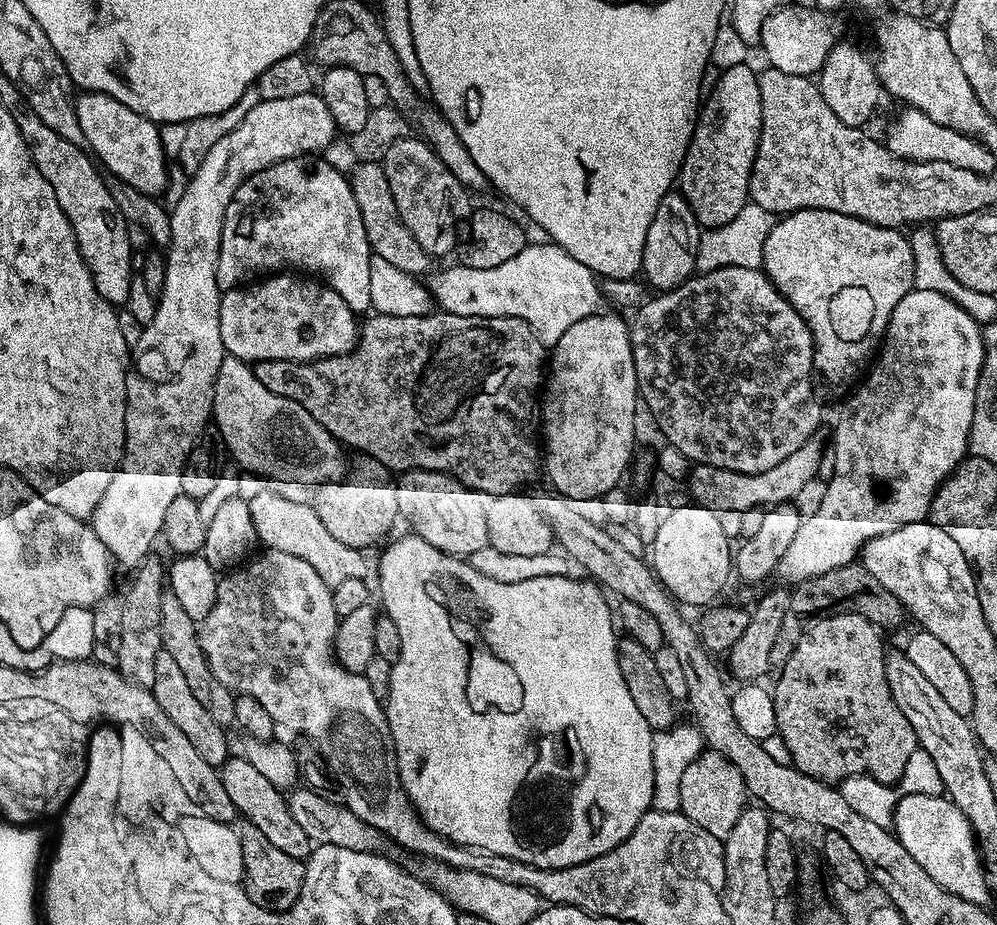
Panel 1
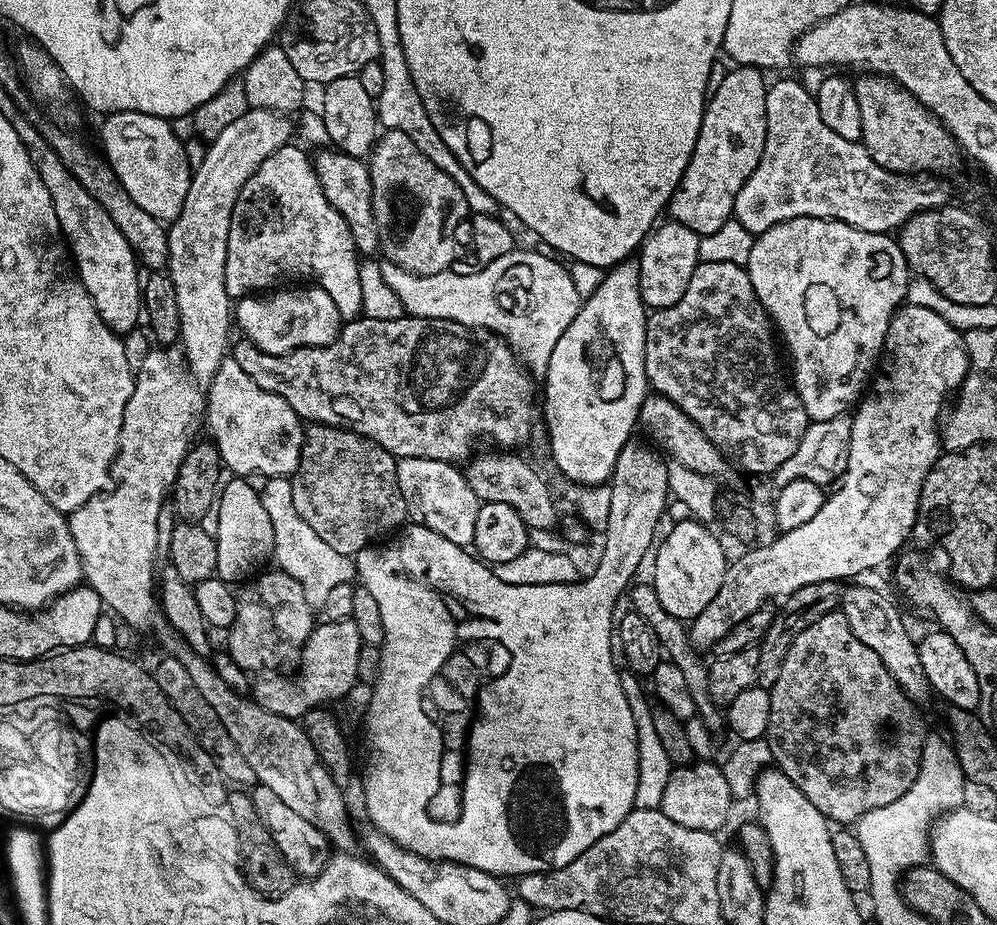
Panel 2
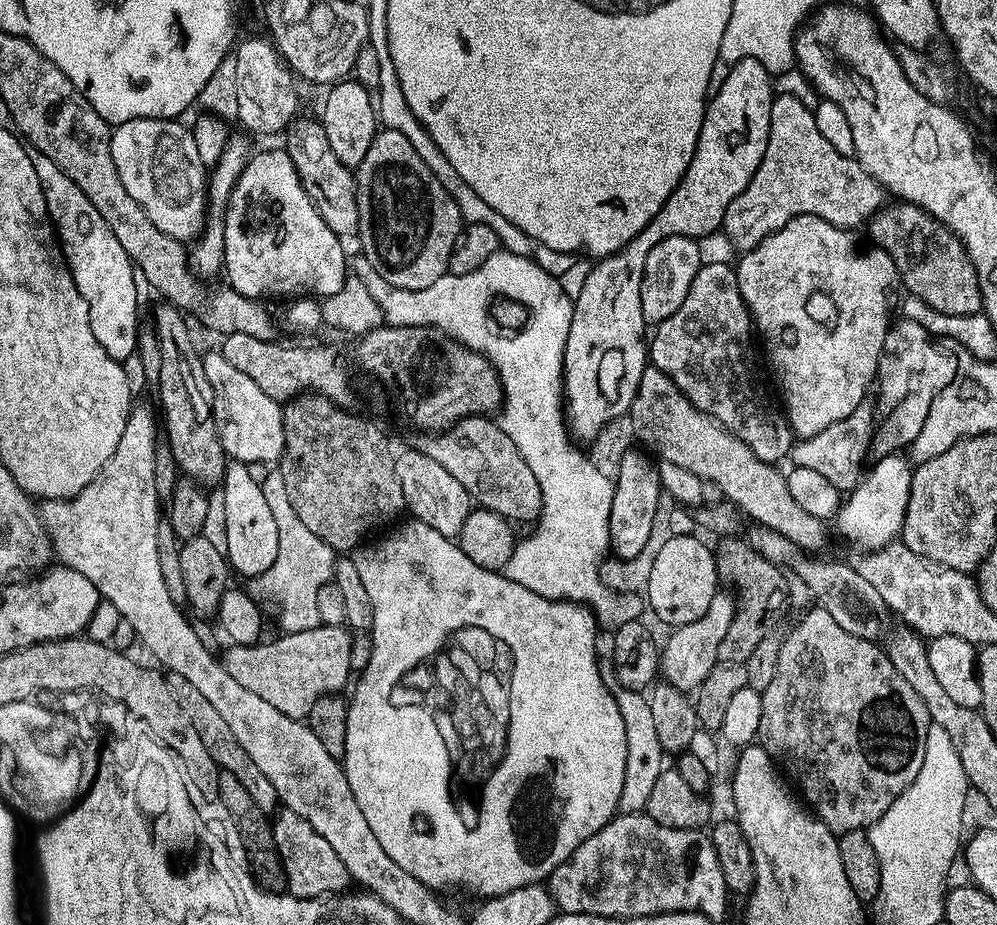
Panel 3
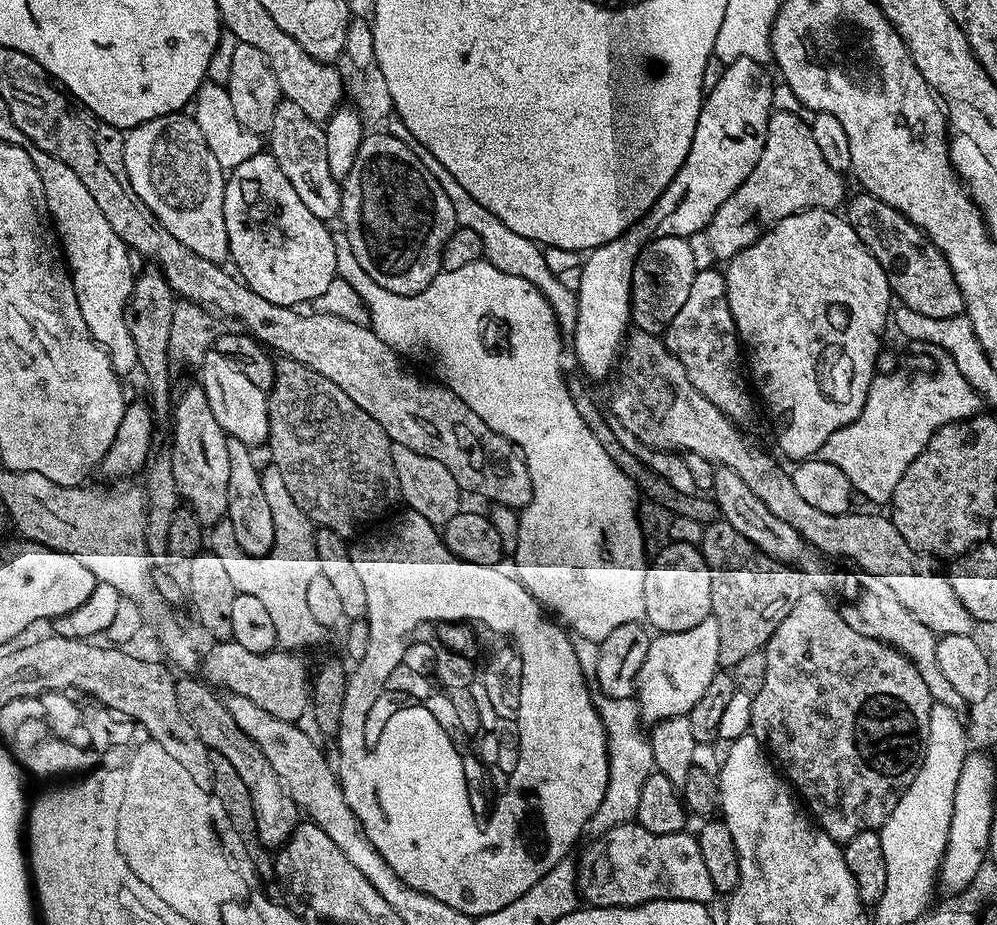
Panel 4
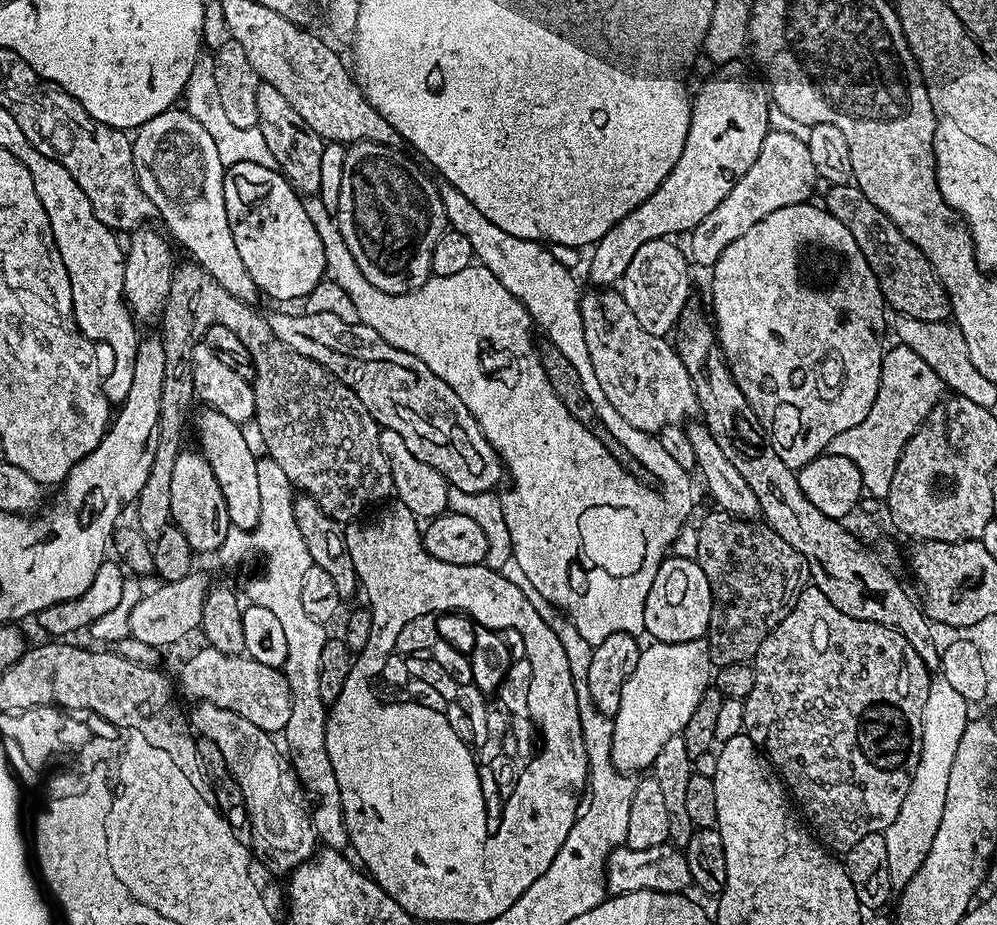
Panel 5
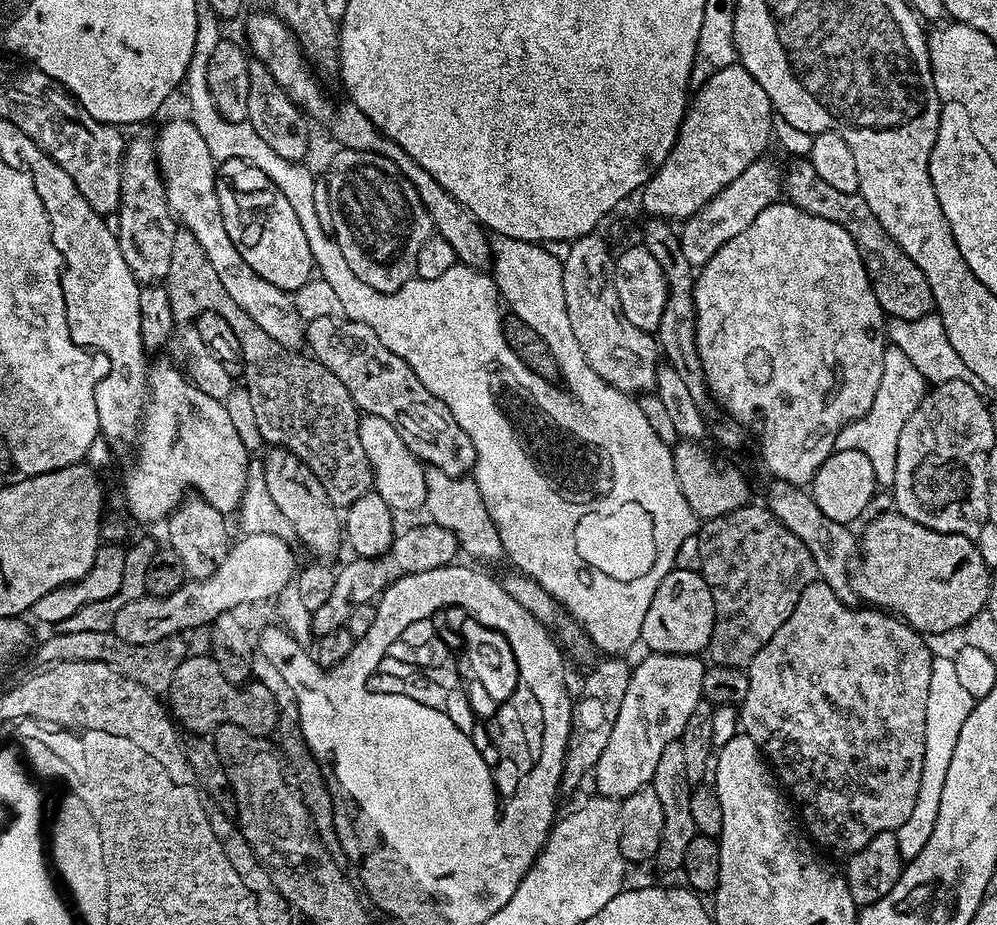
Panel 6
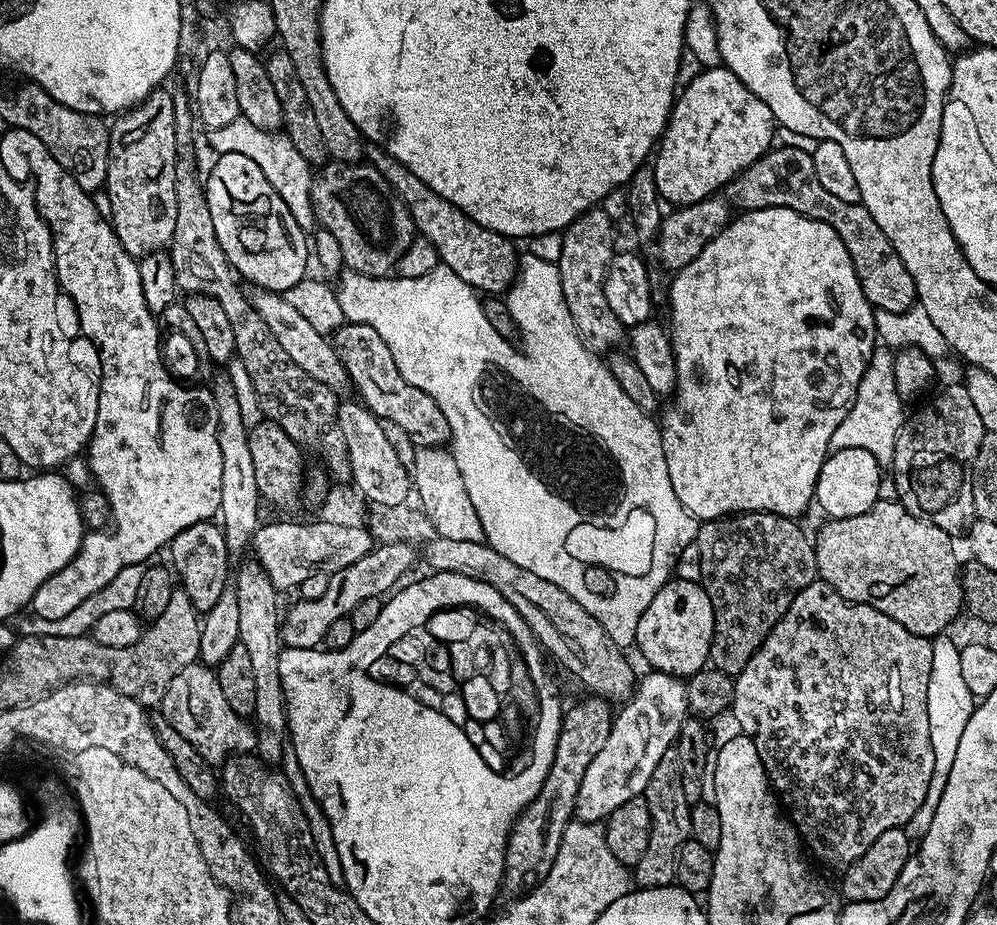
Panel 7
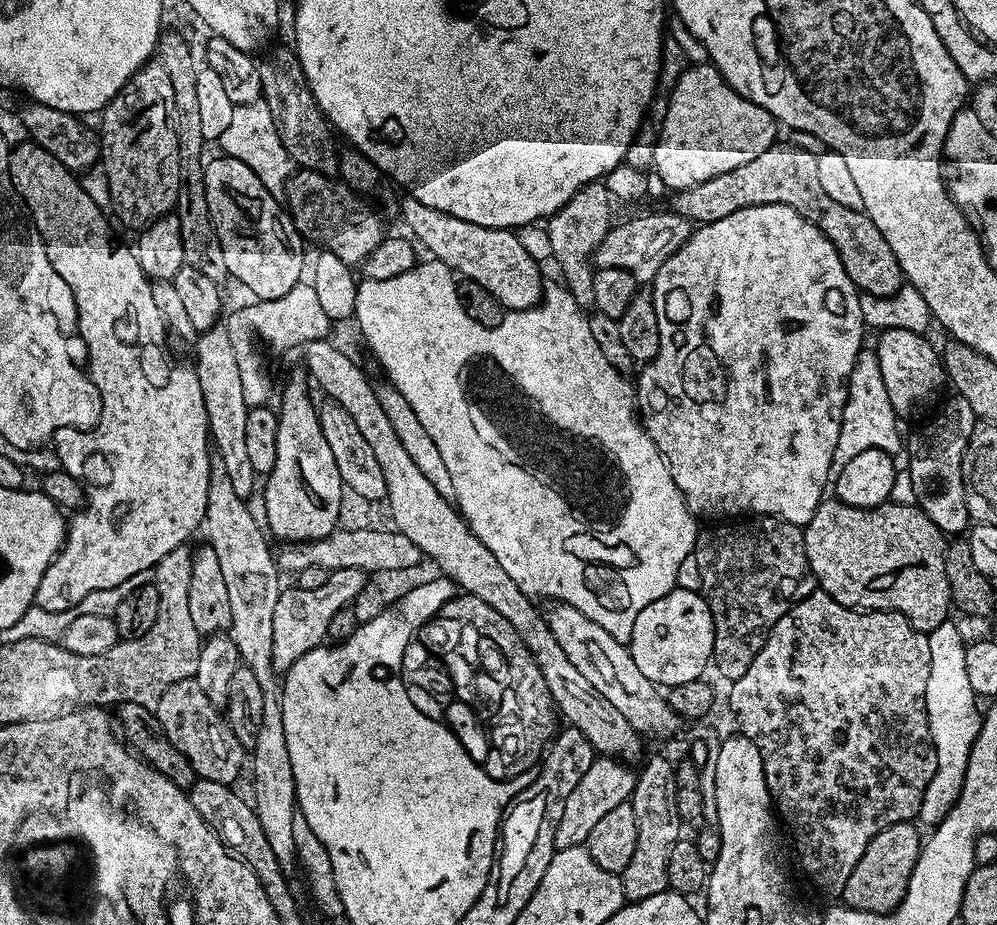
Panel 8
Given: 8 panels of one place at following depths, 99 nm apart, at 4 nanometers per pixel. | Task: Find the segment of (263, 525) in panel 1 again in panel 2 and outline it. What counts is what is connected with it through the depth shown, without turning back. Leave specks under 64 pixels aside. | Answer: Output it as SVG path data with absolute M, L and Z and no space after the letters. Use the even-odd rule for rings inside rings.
M274 476L263 481L262 495L266 514L270 514L270 526L274 526L274 560L279 571L290 574L298 581L306 594L306 602L313 609L323 609L330 590L338 583L353 583L357 579L356 561L346 554L338 554L324 539L314 534L311 526L302 522L302 514L294 510L294 498L292 497L293 481L287 476Z

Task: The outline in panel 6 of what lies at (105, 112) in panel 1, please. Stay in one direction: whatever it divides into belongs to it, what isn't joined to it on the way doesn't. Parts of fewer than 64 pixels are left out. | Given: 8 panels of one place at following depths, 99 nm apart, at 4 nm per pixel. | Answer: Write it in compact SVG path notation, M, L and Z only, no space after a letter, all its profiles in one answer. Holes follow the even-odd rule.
M181 118L181 120L172 120L169 124L162 125L160 133L154 136L154 143L156 145L156 165L159 166L160 177L164 180L164 189L170 210L177 221L187 231L192 232L194 238L198 238L202 250L206 250L206 258L210 258L210 266L214 266L214 270L218 273L218 278L221 280L226 294L230 294L230 298L234 298L234 302L238 302L238 306L242 306L242 310L246 310L246 314L250 314L250 318L254 318L254 322L258 322L258 326L262 326L262 330L266 330L266 334L270 334L270 338L274 338L274 342L293 350L299 349L306 340L306 321L300 309L296 307L295 299L278 286L274 286L274 282L266 282L266 278L254 274L254 270L250 270L250 266L246 266L246 258L242 258L242 254L238 254L238 246L234 246L234 242L230 242L230 234L226 234L226 226L222 222L222 210L218 206L218 194L216 193L218 161L210 154L202 134L198 134L198 130L192 125L191 120Z

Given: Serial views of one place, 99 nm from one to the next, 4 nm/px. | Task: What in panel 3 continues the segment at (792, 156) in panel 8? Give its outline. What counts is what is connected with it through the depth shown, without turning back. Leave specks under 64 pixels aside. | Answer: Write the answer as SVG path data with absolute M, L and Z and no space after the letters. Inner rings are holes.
M903 202L889 203L868 221L866 231L867 239L875 247L884 248L886 254L894 258L896 275L905 293L922 298L926 306L934 306L934 310L942 310L942 314L969 316L981 311L976 273L968 263L960 239L942 226L942 222L926 214L926 210Z

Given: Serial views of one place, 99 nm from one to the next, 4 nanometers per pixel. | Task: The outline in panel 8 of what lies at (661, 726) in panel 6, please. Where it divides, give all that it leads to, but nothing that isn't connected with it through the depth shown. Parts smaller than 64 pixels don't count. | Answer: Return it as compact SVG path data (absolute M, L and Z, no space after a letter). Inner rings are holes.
M600 756L582 774L582 782L574 786L570 798L566 798L566 806L562 809L562 819L558 822L556 831L556 847L569 848L570 846L587 845L590 830L594 825L614 810L614 806L627 804L632 798L632 791L635 789L637 773L631 772L627 763L621 762L610 756Z

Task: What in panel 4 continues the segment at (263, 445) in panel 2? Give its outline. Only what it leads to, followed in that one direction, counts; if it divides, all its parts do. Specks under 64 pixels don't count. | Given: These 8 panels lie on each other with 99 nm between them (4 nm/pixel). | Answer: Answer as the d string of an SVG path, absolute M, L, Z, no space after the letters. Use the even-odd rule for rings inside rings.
M210 350L204 355L204 360L198 366L198 383L204 389L210 402L210 410L214 418L218 418L218 426L222 426L225 436L247 444L263 444L269 434L268 397L238 366L234 366L222 354Z

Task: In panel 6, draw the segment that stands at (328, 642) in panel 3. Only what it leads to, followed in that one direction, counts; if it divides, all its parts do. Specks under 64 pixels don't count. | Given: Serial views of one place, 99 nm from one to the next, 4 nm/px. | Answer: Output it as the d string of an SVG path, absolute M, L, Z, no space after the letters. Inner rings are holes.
M189 654L174 670L172 684L166 693L166 704L181 729L192 734L211 733L219 724L242 726L255 736L271 737L276 731L278 703L272 692L264 684L247 682L241 685L231 684L222 676L218 662L211 655L195 656Z

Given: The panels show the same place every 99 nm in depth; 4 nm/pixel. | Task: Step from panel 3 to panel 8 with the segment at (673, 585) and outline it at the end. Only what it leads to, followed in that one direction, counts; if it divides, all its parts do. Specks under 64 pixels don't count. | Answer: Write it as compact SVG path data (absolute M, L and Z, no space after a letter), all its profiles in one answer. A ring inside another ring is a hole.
M676 586L638 614L634 621L630 654L638 670L642 670L652 684L669 690L701 679L703 668L712 659L713 646L714 626L708 601L699 591L691 592Z

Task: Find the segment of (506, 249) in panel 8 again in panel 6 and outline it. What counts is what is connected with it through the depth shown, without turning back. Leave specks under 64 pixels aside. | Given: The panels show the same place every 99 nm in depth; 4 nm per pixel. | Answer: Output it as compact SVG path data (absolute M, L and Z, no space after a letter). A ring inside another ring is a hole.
M271 11L268 12L256 12L247 18L246 38L251 55L262 61L266 70L270 70L270 74L274 74L274 82L278 82L278 86L282 86L282 90L286 90L286 94L295 102L296 107L304 113L305 117L311 118L313 121L315 121L314 119L329 119L328 128L332 131L332 136L337 140L340 148L362 150L370 154L382 154L382 158L390 158L390 162L394 162L394 166L398 166L398 170L402 170L402 174L411 182L414 190L418 190L418 198L422 202L422 206L426 206L432 219L435 235L446 238L446 242L450 242L450 250L454 250L457 261L465 264L467 268L487 269L492 263L492 246L489 233L484 225L479 220L475 220L469 214L468 209L462 207L436 179L430 174L426 174L426 170L422 170L422 166L418 166L418 162L414 162L414 158L410 158L410 154L406 154L406 150L402 150L402 146L398 146L389 136L380 133L374 126L374 122L370 122L370 118L366 118L366 114L362 114L362 110L358 110L358 106L354 106L350 102L343 102L344 104L337 106L336 113L332 116L332 104L328 101L323 86L320 85L323 83L318 79L312 65L304 56L294 34L279 16Z

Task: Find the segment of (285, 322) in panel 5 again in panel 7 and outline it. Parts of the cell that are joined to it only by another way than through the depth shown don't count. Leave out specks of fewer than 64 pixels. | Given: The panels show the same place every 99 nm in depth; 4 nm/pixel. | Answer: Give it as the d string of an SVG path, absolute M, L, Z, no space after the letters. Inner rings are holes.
M345 322L331 333L330 339L338 358L342 360L342 366L346 366L351 387L354 392L356 388L357 394L361 396L357 397L364 407L393 429L401 428L406 435L412 436L413 445L435 448L449 443L446 414L442 414L438 402L434 402L430 394L418 390L418 386L410 386L410 382L398 374L398 366L394 366L394 354L390 354L390 346L386 346L374 326Z

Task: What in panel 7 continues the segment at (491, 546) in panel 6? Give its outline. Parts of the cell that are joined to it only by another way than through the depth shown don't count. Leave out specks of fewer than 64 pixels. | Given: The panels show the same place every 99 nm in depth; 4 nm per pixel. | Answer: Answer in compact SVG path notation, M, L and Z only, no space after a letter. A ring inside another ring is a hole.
M420 446L415 451L412 464L410 460L410 484L419 506L433 523L436 535L454 538L454 542L485 543L482 522L474 510L474 502L470 502L470 494L466 494L462 470L458 470L458 462L454 462L451 451L440 446L435 448Z

